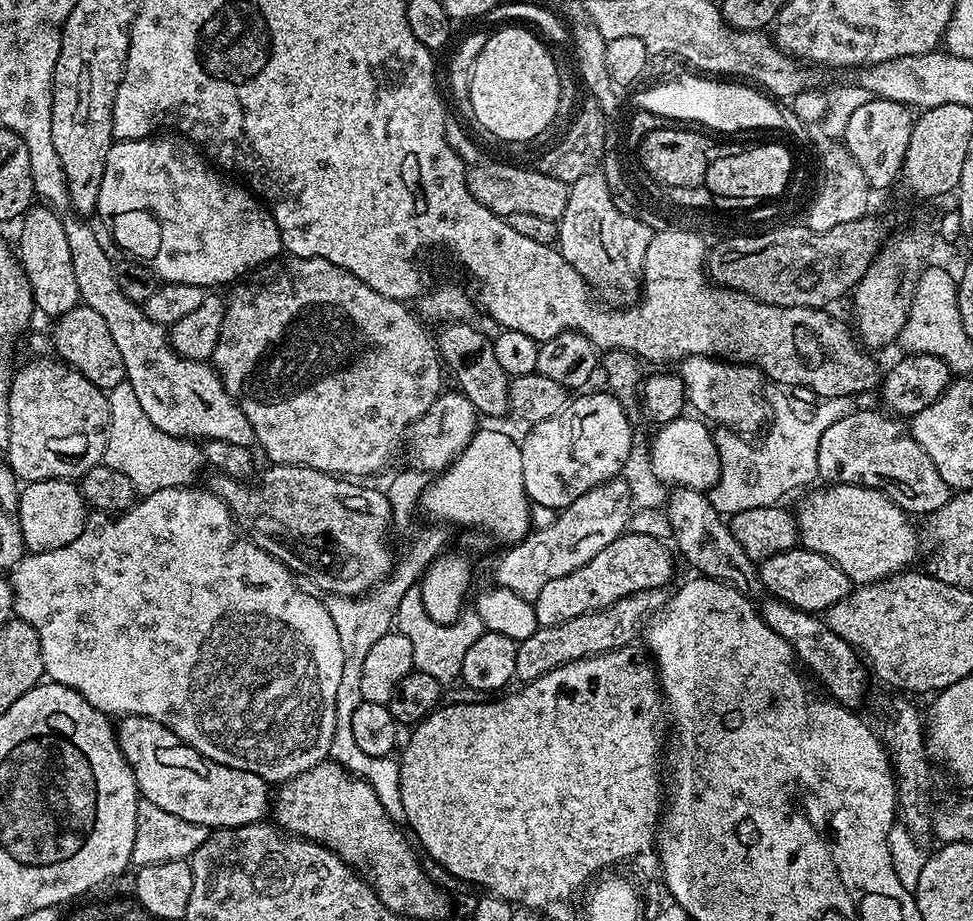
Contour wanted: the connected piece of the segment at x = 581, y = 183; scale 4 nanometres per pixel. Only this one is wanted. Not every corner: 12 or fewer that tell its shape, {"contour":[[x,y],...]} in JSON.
{"contour":[[604,176],[570,184],[558,247],[597,293],[637,299],[653,229]]}

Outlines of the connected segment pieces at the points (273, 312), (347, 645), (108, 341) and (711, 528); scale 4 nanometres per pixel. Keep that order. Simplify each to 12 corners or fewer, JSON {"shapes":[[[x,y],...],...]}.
{"shapes":[[[261,264],[210,363],[272,464],[382,471],[442,392],[407,303]],[[393,571],[363,596],[323,593],[342,642],[331,759],[404,820],[400,765],[354,742],[362,662],[393,631],[412,576]],[[82,302],[55,317],[55,355],[94,386],[125,383],[106,318]],[[676,488],[666,515],[701,577],[760,592],[742,550],[703,492]]]}

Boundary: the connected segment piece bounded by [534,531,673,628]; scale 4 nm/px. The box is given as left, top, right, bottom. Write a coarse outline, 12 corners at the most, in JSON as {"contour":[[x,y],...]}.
{"contour":[[633,531],[542,586],[535,623],[558,626],[667,589],[673,552]]}

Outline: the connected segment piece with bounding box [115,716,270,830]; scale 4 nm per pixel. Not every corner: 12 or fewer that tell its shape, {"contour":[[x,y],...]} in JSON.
{"contour":[[125,716],[143,799],[209,830],[258,824],[270,785]]}

